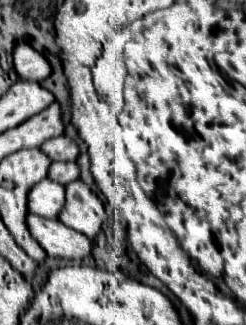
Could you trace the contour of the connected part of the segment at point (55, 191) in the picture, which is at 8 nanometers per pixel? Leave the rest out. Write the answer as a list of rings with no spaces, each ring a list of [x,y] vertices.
[[[42,180],[30,192],[30,212],[44,218],[58,218],[66,206],[66,188],[54,180]]]

